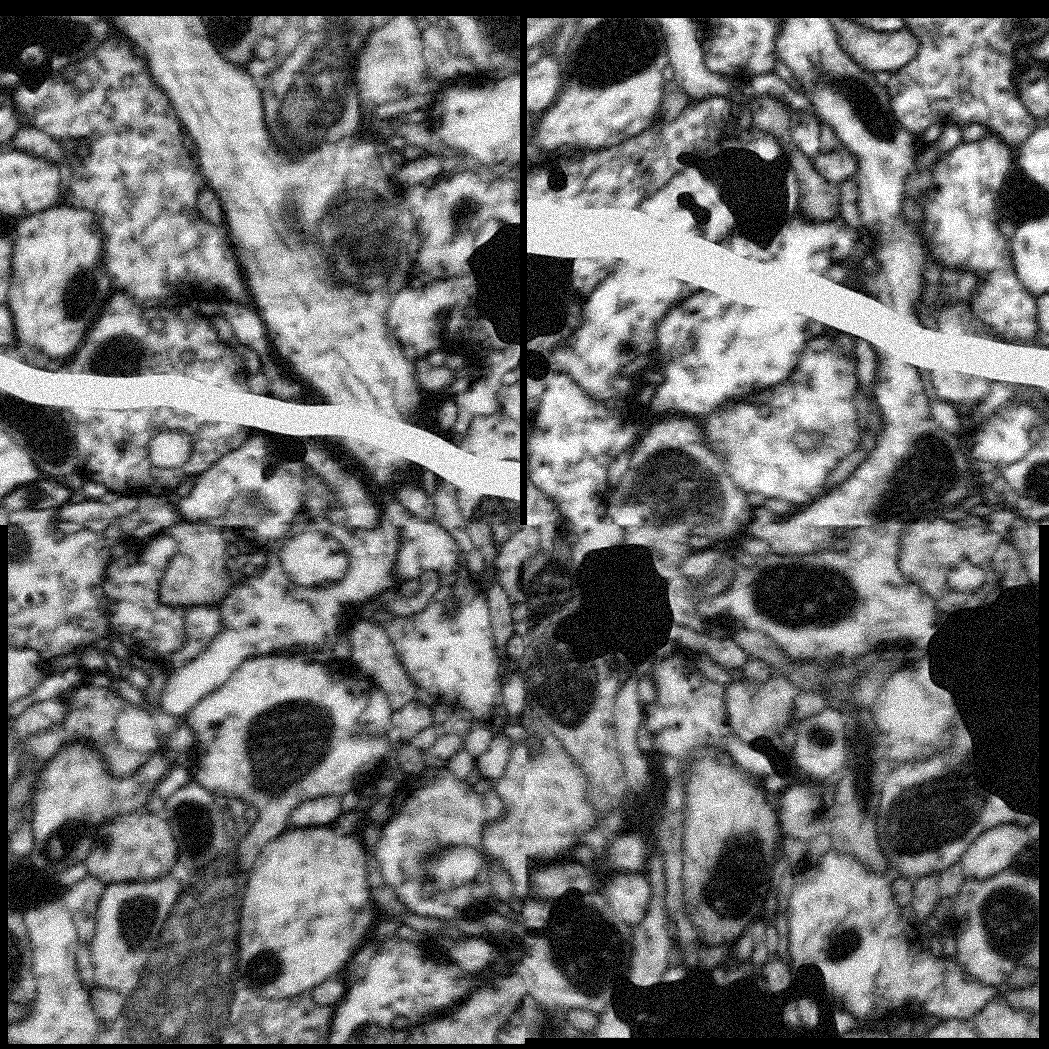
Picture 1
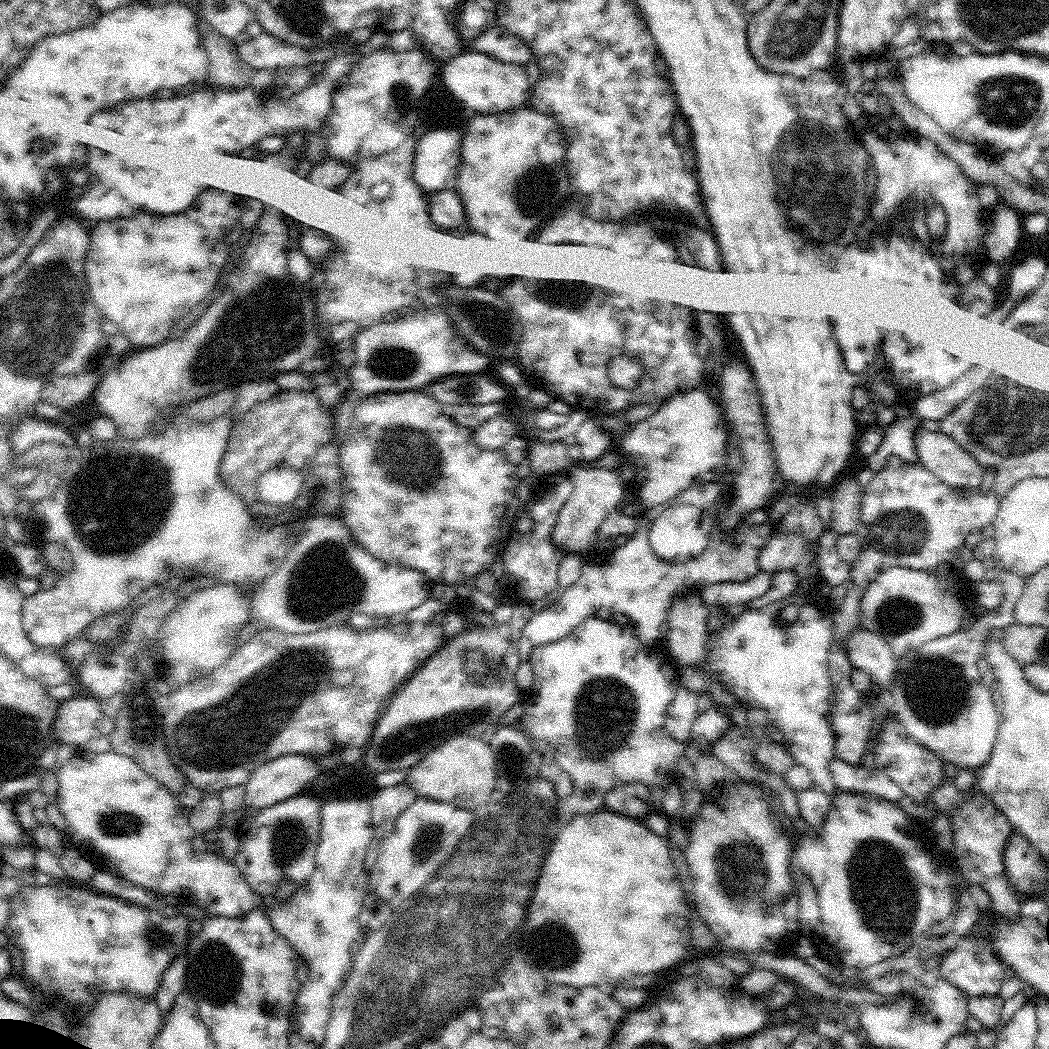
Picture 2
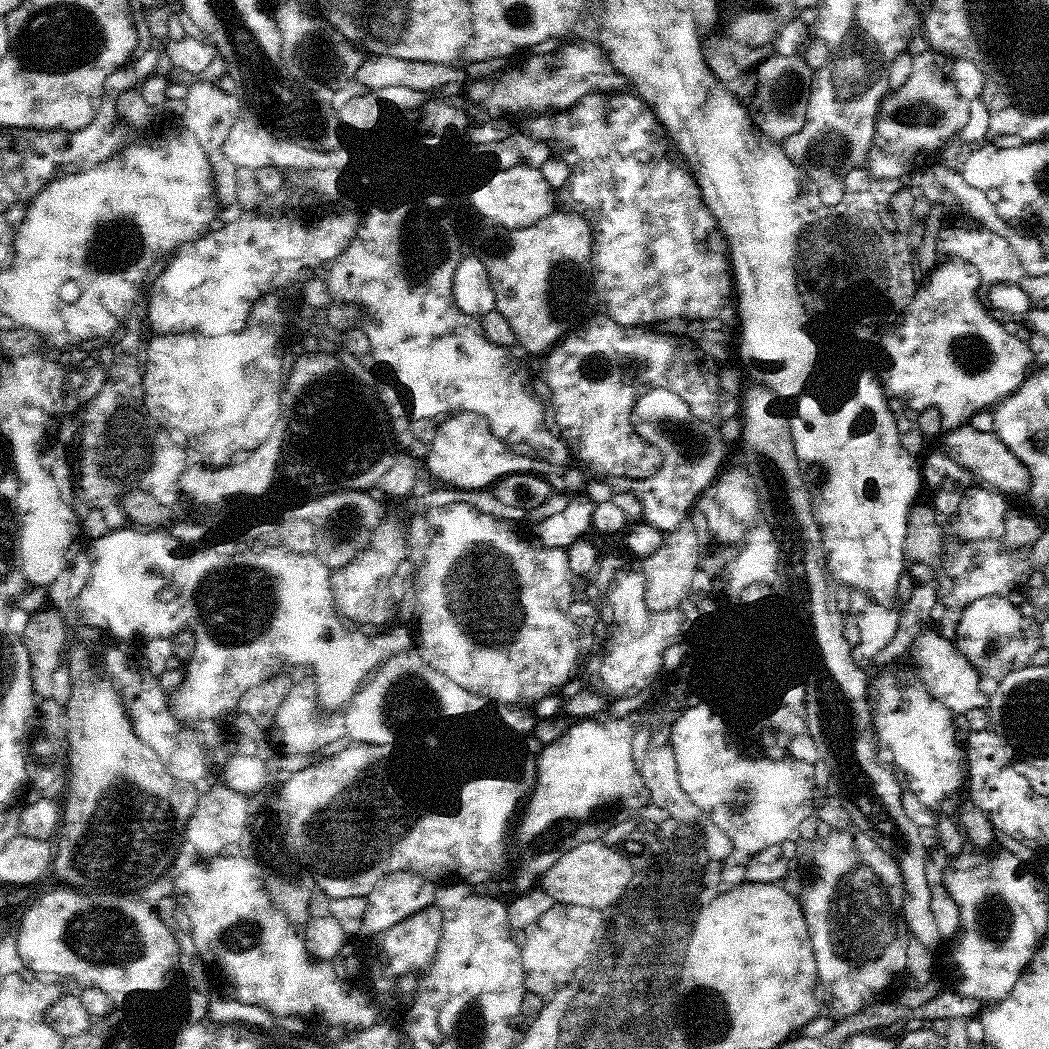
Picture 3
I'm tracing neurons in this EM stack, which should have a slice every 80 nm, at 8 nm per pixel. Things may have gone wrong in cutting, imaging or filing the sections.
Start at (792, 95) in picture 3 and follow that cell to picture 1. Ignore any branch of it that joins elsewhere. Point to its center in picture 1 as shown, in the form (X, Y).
(295, 29)

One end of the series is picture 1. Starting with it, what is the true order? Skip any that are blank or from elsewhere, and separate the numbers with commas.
1, 2, 3

